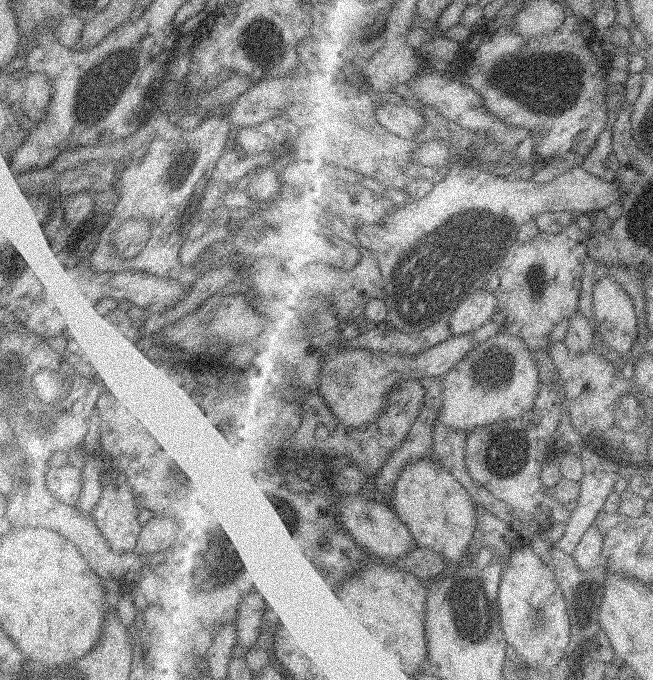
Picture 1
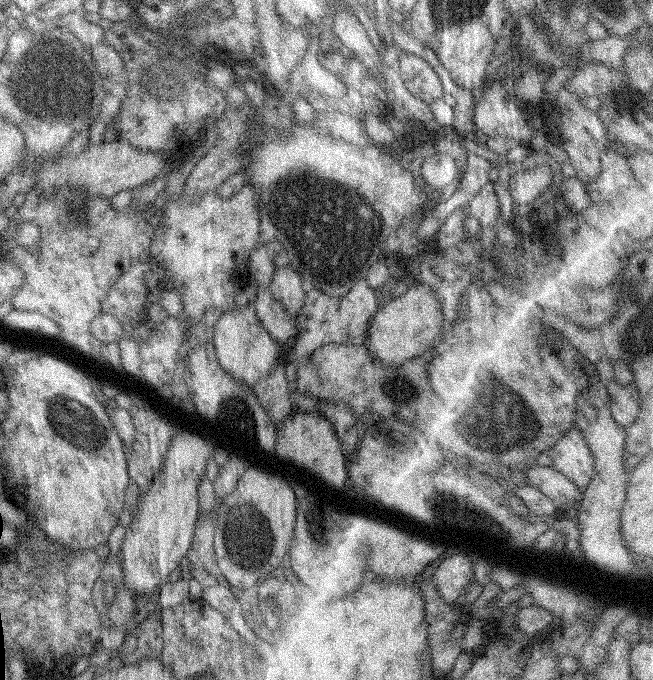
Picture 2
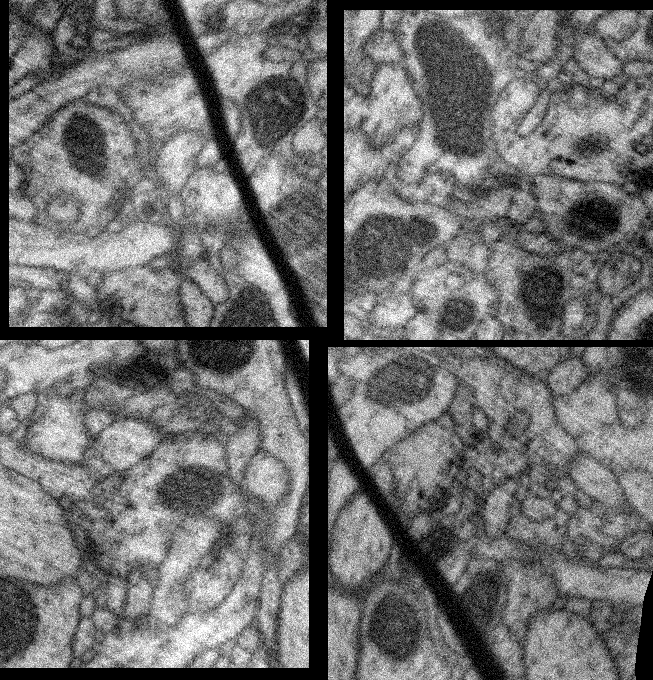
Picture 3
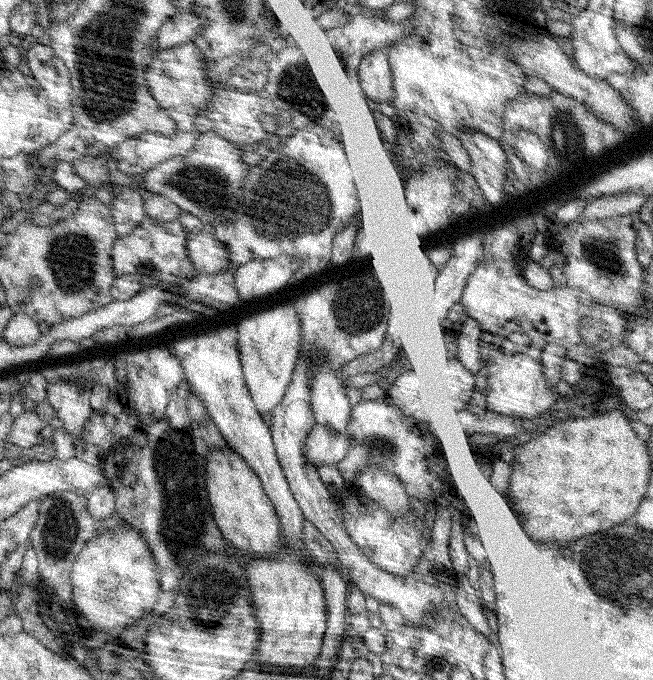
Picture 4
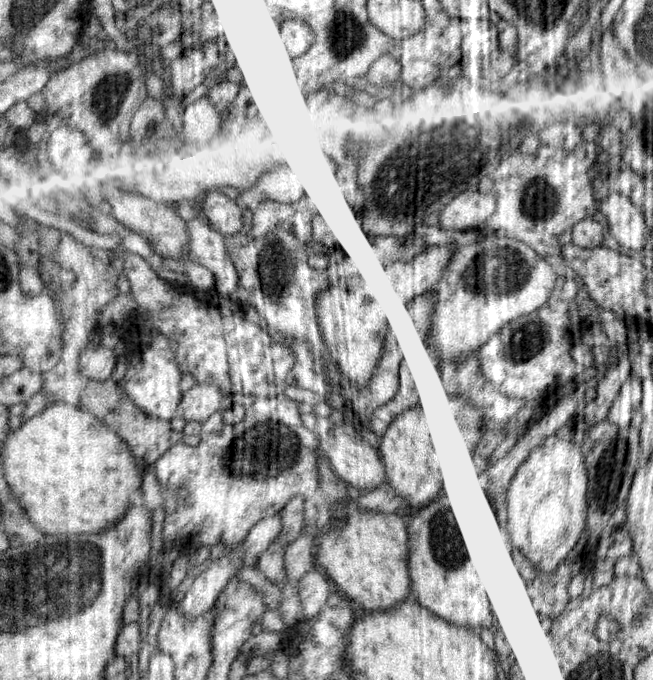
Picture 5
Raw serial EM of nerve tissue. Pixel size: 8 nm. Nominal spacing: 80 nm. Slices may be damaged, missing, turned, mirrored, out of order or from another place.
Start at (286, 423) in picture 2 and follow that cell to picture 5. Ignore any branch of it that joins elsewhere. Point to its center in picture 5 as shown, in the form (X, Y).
(416, 452)

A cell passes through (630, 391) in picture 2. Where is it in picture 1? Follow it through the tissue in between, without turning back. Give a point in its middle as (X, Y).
(64, 484)

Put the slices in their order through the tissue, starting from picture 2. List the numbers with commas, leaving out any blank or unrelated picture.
2, 1, 5, 3, 4

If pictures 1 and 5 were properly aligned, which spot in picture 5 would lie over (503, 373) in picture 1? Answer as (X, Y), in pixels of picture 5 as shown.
(513, 269)

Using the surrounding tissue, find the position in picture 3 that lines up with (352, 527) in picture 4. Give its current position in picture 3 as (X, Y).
(238, 564)

